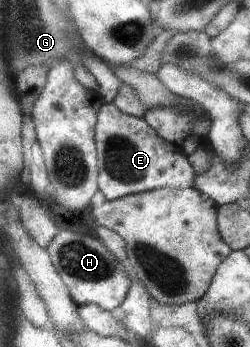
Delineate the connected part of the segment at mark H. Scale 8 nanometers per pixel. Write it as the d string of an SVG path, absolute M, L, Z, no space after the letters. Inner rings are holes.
M74 231L59 232L45 249L50 253L51 262L54 263L59 277L66 283L75 305L80 307L95 304L108 312L120 306L128 294L130 279L124 273L119 259L92 235Z

